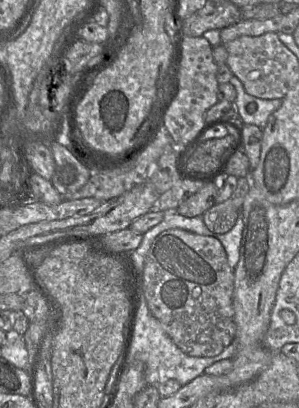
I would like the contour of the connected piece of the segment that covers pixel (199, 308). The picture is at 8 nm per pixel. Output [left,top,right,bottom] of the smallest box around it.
[143,228,234,356]

